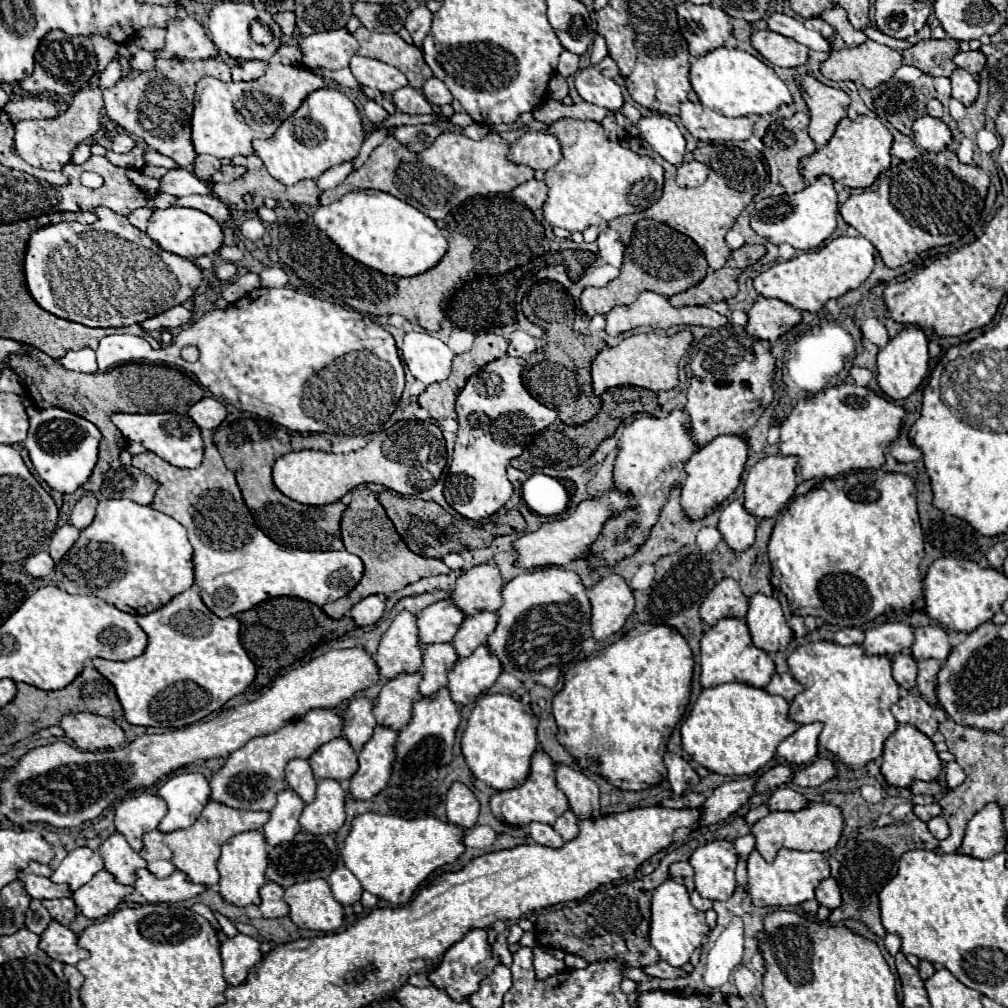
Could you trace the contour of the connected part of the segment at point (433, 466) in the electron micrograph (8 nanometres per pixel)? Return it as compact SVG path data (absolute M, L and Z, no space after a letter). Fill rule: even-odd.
M398 421L389 430L379 432L365 448L349 454L327 454L317 450L289 452L277 458L273 466L275 486L295 502L309 506L325 506L341 500L359 484L375 482L399 492L401 496L415 496L431 488L447 462L445 440L435 424L422 421Z

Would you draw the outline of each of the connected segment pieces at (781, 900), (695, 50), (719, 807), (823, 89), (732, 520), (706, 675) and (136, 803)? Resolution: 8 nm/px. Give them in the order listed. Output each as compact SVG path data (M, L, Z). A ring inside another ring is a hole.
M781 848L773 862L763 860L757 850L749 854L747 860L747 876L749 876L749 896L755 906L795 906L805 900L815 898L817 884L829 876L827 856L821 852L799 852Z
M681 2L677 6L677 16L683 24L683 36L693 58L699 58L723 46L733 30L729 24L729 16L721 8Z
M759 776L739 778L715 788L713 794L701 806L703 808L701 824L707 826L707 824L723 822L729 816L733 816L755 794L755 780L759 780Z
M807 74L797 76L797 82L801 84L811 116L809 136L817 144L817 148L821 148L833 136L837 122L847 116L849 96L843 90L825 86Z
M733 500L731 504L721 508L719 518L719 532L729 544L729 548L743 552L755 542L755 530L757 530L757 518L743 508L743 502Z
M723 618L711 626L701 638L701 684L711 688L723 682L747 682L757 688L765 688L775 674L773 658L755 648L747 624L741 618Z
M139 794L125 800L115 812L115 826L133 850L143 848L143 834L157 830L159 820L167 814L167 804L157 794Z

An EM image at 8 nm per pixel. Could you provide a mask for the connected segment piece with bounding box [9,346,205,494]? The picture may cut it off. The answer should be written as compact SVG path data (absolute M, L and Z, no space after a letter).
M23 346L23 354L11 354L9 356L9 368L25 382L27 386L27 394L33 398L37 408L63 408L67 412L75 412L77 416L93 422L101 434L101 446L99 446L99 462L93 468L93 474L89 476L89 480L83 484L85 492L99 492L103 474L109 470L109 462L119 458L119 452L125 448L125 440L121 436L121 432L115 428L115 424L111 424L111 414L115 412L133 412L133 414L151 414L151 412L177 412L177 414L187 414L187 410L199 402L205 396L205 390L199 388L189 376L185 376L183 372L169 368L169 366L155 366L155 364L128 362L109 370L109 372L95 372L95 374L81 374L81 372L73 372L63 368L59 362L55 362L53 358L47 358L43 352L31 348L31 346Z

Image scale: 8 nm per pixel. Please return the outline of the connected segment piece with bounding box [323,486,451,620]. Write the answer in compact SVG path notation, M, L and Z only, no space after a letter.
M359 486L351 492L353 500L347 506L347 510L343 512L343 520L341 520L341 536L343 536L343 544L345 550L351 554L357 554L365 564L365 572L363 572L363 580L359 580L359 584L343 598L343 600L335 600L331 604L323 606L323 612L331 618L343 618L359 600L371 596L371 594L391 594L401 590L403 586L417 582L425 576L435 576L435 574L449 574L451 570L443 564L443 560L437 558L423 558L415 552L411 552L407 548L407 544L401 540L401 536L397 534L393 522L387 518L383 506L377 502L377 496L367 488L367 486Z

